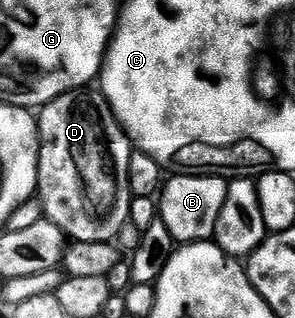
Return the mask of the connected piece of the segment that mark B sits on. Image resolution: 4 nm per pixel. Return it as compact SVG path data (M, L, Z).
M176 173L158 195L158 217L180 245L207 243L215 236L218 213L226 202L229 180L220 173Z

